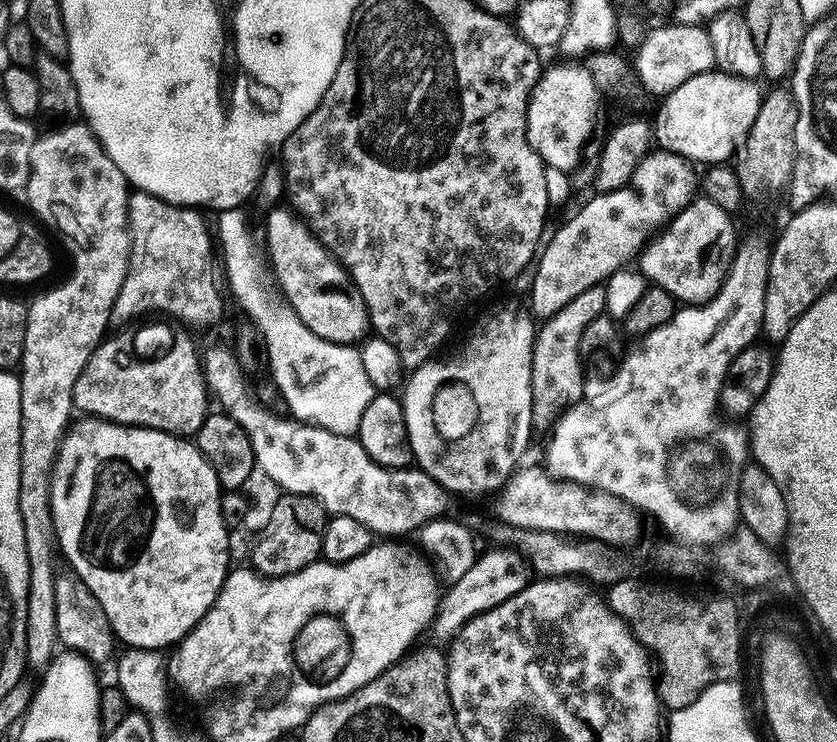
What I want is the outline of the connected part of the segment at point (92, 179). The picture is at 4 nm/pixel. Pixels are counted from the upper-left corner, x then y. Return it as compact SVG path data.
M68 122L57 128L60 128L57 132L48 132L45 136L43 133L43 135L36 139L34 146L30 150L30 170L28 171L26 193L28 192L29 206L32 207L50 227L57 228L57 230L64 235L64 240L68 243L69 250L72 251L72 277L70 277L65 284L60 284L57 288L50 289L45 296L40 296L36 301L31 301L31 303L28 304L26 342L24 343L24 353L18 365L18 375L20 377L20 473L18 474L18 514L22 514L22 535L26 538L26 558L30 562L30 590L28 591L28 601L26 602L26 660L27 663L32 663L37 670L47 668L58 652L56 619L54 618L54 582L56 581L56 573L58 571L58 565L56 565L56 556L58 560L58 545L56 542L54 514L50 506L52 467L56 461L56 454L60 449L60 441L64 439L64 434L68 431L70 421L74 416L74 409L72 407L74 382L78 382L78 374L82 374L86 362L90 362L90 354L94 354L94 350L105 339L106 333L104 333L104 331L110 328L112 324L112 307L118 298L118 290L122 290L122 282L126 282L128 259L130 258L130 250L132 249L132 239L128 233L128 198L130 195L130 185L127 178L122 174L122 170L118 170L118 166L114 166L110 154L106 154L106 150L100 144L100 139L96 137L87 123Z

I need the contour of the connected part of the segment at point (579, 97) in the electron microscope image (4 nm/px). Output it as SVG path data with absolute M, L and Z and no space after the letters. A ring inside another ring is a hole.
M560 62L553 68L545 67L540 73L540 80L534 86L532 97L528 100L528 141L538 155L544 159L545 165L575 173L585 159L584 147L596 128L596 119L600 116L602 97L598 86L594 86L594 78L590 70L580 62Z

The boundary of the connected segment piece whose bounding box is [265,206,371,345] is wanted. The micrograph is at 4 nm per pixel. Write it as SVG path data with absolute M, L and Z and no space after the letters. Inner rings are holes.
M278 206L267 213L266 220L266 246L270 254L270 264L276 276L276 280L284 292L289 307L295 310L299 320L313 330L314 334L326 341L335 344L355 345L363 341L371 329L370 309L365 306L365 300L361 292L357 290L352 277L338 259L324 248L311 231L307 223L301 220L291 209Z

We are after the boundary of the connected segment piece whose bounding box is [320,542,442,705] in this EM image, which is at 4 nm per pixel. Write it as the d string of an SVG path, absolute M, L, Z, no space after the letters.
M402 542L373 543L358 558L342 562L340 572L336 572L336 588L332 588L336 596L324 600L324 604L340 612L343 628L348 631L350 640L356 642L356 652L352 652L344 676L340 676L332 688L320 688L320 705L341 700L378 678L378 674L385 672L419 641L416 639L423 634L424 627L427 629L433 623L442 587L428 565L429 557L423 551L415 552L398 543Z

